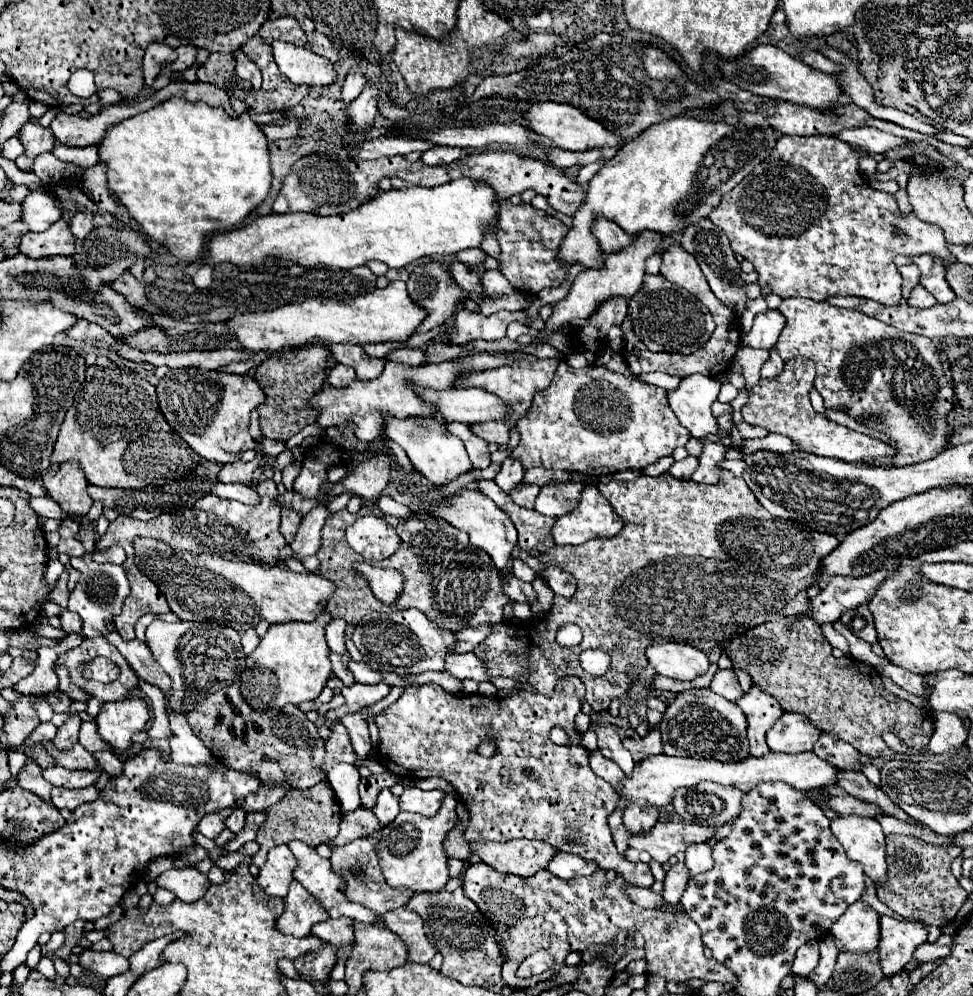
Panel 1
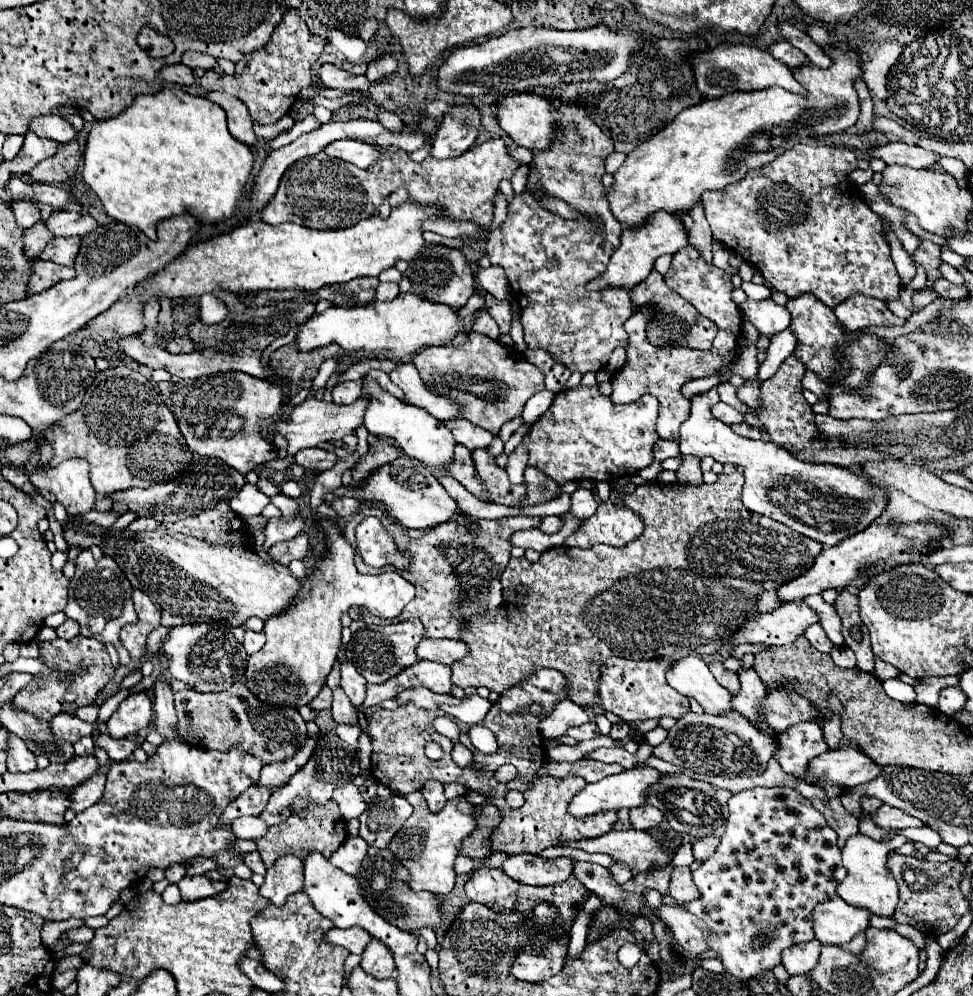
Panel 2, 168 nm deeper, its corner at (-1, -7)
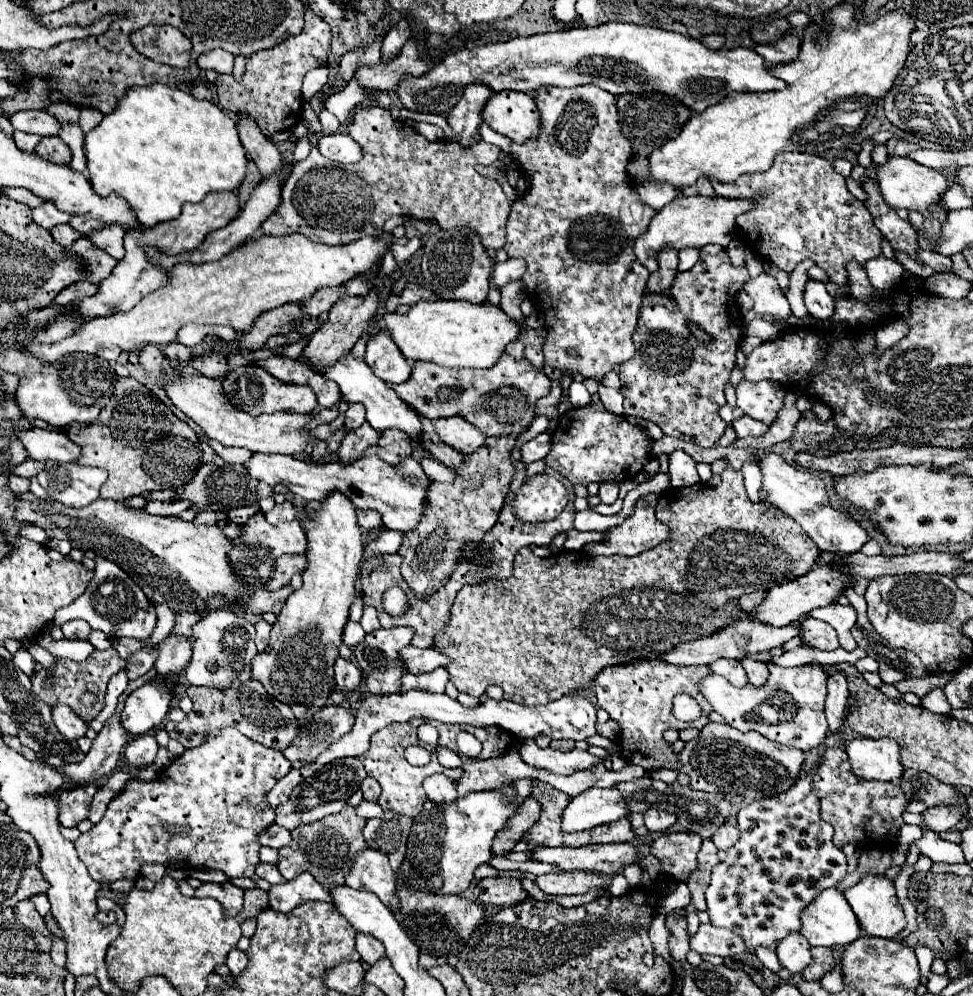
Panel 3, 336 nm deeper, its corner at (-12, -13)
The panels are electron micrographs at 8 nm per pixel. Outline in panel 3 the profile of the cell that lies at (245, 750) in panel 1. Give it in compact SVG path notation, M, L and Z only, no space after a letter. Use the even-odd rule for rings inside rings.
M255 679L247 681L245 685L233 683L227 689L189 685L187 695L193 701L193 711L181 723L165 725L171 739L177 739L185 749L197 747L205 739L207 729L223 729L223 727L235 727L249 739L253 739L265 747L279 749L279 751L289 747L293 737L297 737L299 725L297 725L291 709L285 703L269 705L269 693L265 693L265 687Z

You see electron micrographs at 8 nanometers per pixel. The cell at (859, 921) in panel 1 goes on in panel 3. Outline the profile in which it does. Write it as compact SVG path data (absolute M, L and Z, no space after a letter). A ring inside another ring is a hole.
M833 887L823 889L811 905L807 905L801 913L801 935L809 941L809 945L843 945L855 941L863 935L851 905L847 899Z

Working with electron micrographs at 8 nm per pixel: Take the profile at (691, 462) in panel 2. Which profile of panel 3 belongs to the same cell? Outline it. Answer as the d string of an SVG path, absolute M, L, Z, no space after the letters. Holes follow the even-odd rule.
M673 451L669 453L669 477L671 477L671 487L689 487L695 483L701 483L697 469L695 469L693 457L689 457L685 451Z

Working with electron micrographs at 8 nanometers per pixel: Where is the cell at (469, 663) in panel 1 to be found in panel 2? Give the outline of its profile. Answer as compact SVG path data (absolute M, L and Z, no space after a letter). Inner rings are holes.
M420 661L420 663L412 665L412 667L406 667L406 671L400 671L398 675L390 677L386 683L368 685L368 689L366 689L366 699L364 699L362 707L360 707L360 711L362 711L362 709L366 709L366 707L380 705L384 699L396 697L396 695L398 695L398 693L402 693L404 689L418 687L418 685L422 685L422 687L428 687L428 689L432 689L432 691L436 691L436 693L450 693L450 691L452 691L452 687L454 687L454 683L452 683L452 669L450 669L448 665L434 663L434 661Z

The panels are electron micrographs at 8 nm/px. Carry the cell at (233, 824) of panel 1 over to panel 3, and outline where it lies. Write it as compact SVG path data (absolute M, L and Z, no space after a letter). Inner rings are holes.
M271 825L263 835L261 835L261 843L273 849L281 849L285 845L291 843L291 831L279 827L279 825Z

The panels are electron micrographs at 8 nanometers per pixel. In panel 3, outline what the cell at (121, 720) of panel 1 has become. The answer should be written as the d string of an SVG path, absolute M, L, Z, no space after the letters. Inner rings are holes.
M147 681L127 697L123 709L123 727L131 735L143 735L157 729L165 719L173 699L175 691L171 693L167 687Z

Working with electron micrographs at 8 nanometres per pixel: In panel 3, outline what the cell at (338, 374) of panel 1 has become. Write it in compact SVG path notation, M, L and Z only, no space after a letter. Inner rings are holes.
M351 403L345 413L345 429L357 429L365 423L365 407L361 403Z

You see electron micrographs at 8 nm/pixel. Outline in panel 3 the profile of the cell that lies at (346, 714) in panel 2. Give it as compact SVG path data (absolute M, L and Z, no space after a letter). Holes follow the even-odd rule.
M337 657L335 661L335 683L341 691L353 691L361 685L361 671L359 667L343 657Z

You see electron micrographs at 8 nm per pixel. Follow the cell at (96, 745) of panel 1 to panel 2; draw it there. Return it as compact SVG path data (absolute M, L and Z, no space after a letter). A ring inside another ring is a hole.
M98 735L94 739L94 745L104 749L112 761L126 761L128 757L132 757L132 751L138 747L130 739L118 739L116 741L110 735Z

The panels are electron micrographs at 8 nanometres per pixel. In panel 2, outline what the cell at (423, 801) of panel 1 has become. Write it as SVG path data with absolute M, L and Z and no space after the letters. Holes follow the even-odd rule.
M428 781L424 787L422 787L422 795L428 803L428 809L430 811L438 811L446 805L446 797L444 797L444 785L438 783L438 781Z

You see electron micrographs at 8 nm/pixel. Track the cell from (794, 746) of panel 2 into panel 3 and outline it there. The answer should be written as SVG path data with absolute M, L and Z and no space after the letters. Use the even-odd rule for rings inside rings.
M843 749L825 751L819 763L819 771L813 779L813 793L821 801L821 819L831 823L835 829L833 843L839 849L847 843L857 845L861 849L869 845L881 845L881 843L891 845L899 835L899 829L903 825L903 813L909 803L897 783L861 781L859 777L855 777L849 765L849 757Z

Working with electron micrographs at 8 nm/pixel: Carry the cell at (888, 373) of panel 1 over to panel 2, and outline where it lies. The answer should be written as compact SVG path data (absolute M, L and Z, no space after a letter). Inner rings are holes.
M804 293L800 297L794 297L786 303L786 309L792 315L792 333L796 337L796 349L794 357L798 361L814 371L822 381L828 381L832 385L840 385L846 391L862 391L862 387L870 385L870 375L880 367L882 363L888 363L896 355L894 345L874 333L860 333L856 339L848 339L850 331L842 329L842 323L838 323L834 311L830 307L824 307L814 295ZM838 371L850 371L840 381L832 381Z

